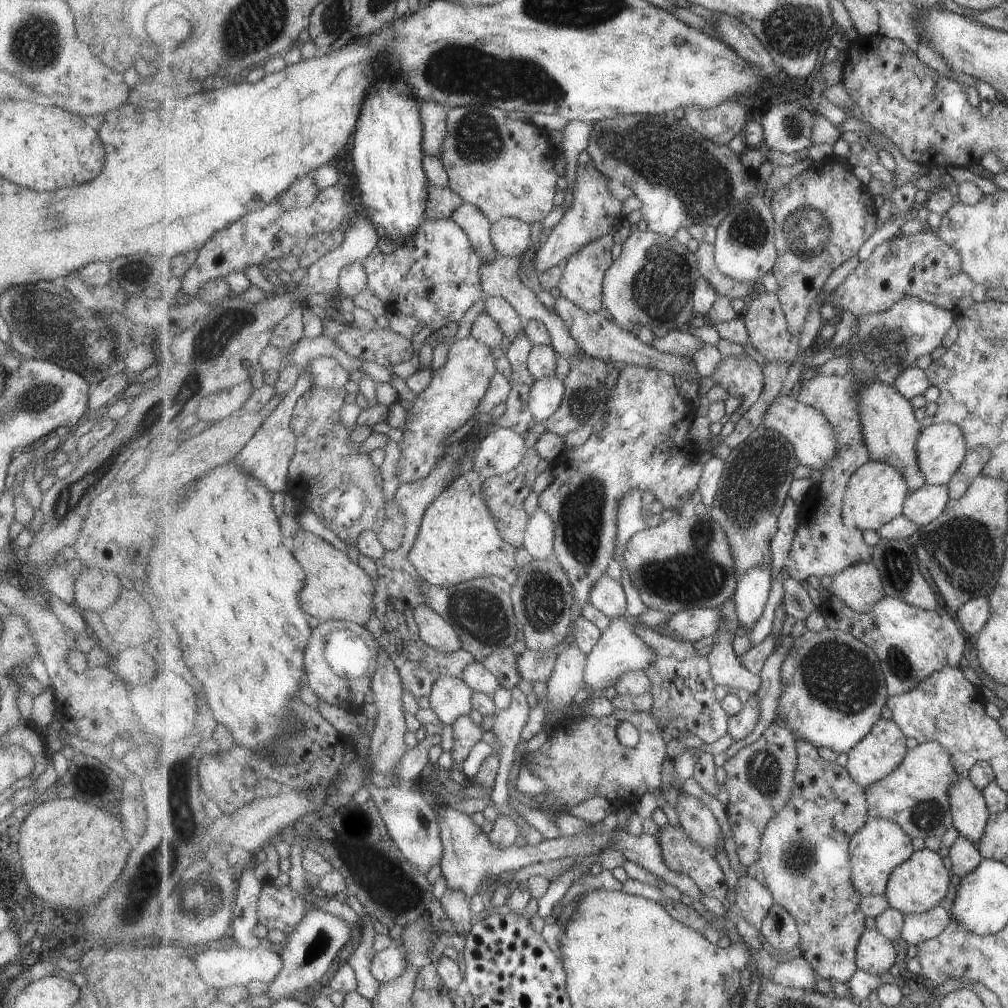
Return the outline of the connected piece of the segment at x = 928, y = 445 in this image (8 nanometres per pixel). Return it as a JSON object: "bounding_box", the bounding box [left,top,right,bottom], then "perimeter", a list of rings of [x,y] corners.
{"bounding_box":[917,423,968,485],"perimeter":[[[934,423],[923,429],[917,449],[927,485],[948,485],[968,453],[964,431],[953,423]]]}

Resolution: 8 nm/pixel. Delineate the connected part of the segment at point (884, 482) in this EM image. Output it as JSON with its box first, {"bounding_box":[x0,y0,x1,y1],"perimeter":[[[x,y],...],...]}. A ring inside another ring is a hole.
{"bounding_box":[842,461,908,532],"perimeter":[[[883,461],[867,462],[853,474],[845,490],[842,507],[845,526],[876,532],[897,516],[904,514],[908,493],[908,482],[899,469]]]}

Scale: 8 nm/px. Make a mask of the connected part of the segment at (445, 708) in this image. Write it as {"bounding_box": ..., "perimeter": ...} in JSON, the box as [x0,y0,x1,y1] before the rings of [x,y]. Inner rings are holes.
{"bounding_box":[429,675,475,726],"perimeter":[[[442,675],[429,697],[430,707],[441,723],[452,726],[461,716],[472,711],[475,694],[462,678]]]}

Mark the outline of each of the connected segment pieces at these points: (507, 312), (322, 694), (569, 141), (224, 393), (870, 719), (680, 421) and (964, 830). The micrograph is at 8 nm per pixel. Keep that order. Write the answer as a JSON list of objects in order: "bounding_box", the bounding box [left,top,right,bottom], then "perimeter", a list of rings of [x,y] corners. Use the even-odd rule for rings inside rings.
[{"bounding_box":[485,296,527,340],"perimeter":[[[485,296],[486,312],[489,313],[504,330],[504,334],[511,340],[525,331],[527,324],[520,312],[505,297]]]},{"bounding_box":[305,619,381,714],"perimeter":[[[330,619],[329,621],[321,621],[316,628],[313,629],[313,636],[309,640],[309,646],[305,650],[305,664],[307,664],[307,672],[309,672],[309,682],[310,689],[317,695],[318,698],[327,702],[329,705],[340,707],[346,712],[356,714],[361,713],[365,707],[365,694],[369,692],[369,689],[372,689],[372,679],[373,674],[375,674],[378,666],[378,656],[380,655],[381,644],[372,637],[367,626],[359,625],[358,623],[353,623],[350,621],[343,621],[342,619]],[[337,630],[351,630],[355,632],[359,637],[367,638],[369,641],[370,650],[373,654],[373,659],[370,663],[370,668],[356,680],[347,680],[341,675],[333,671],[333,668],[328,662],[328,657],[326,656],[326,644],[329,638]]]},{"bounding_box":[563,119,595,174],"perimeter":[[[584,119],[569,121],[568,126],[564,129],[565,140],[563,140],[563,146],[565,146],[565,150],[563,155],[569,162],[569,172],[576,174],[577,158],[583,150],[587,152],[593,130],[595,130],[595,122]]]},{"bounding_box":[195,379,253,422],"perimeter":[[[247,379],[237,386],[218,390],[213,394],[202,397],[196,410],[195,419],[204,420],[205,422],[221,421],[239,410],[245,400],[253,392],[251,379]]]},{"bounding_box":[776,630,888,754],"perimeter":[[[821,630],[807,632],[795,642],[793,650],[782,662],[780,674],[782,687],[781,696],[778,698],[776,710],[776,724],[784,725],[791,730],[797,739],[805,738],[813,742],[817,748],[826,747],[836,754],[849,753],[871,734],[873,726],[881,719],[881,710],[886,707],[888,699],[888,686],[886,674],[881,669],[881,660],[876,651],[850,632],[839,630]]]},{"bounding_box":[536,365,705,625],"perimeter":[[[625,365],[616,385],[608,394],[600,431],[591,434],[580,447],[562,452],[553,469],[554,481],[539,495],[536,506],[552,516],[557,560],[574,587],[572,625],[581,616],[579,607],[590,601],[593,586],[606,574],[609,562],[615,558],[615,550],[618,549],[618,509],[623,496],[633,488],[641,488],[643,491],[652,491],[665,510],[675,506],[680,509],[690,502],[693,493],[699,489],[705,463],[699,464],[702,452],[698,443],[689,436],[695,413],[695,406],[681,396],[675,377],[657,369]]]},{"bounding_box":[948,775,988,846],"perimeter":[[[965,775],[949,788],[948,795],[955,829],[977,846],[988,821],[984,796],[967,780]]]}]

